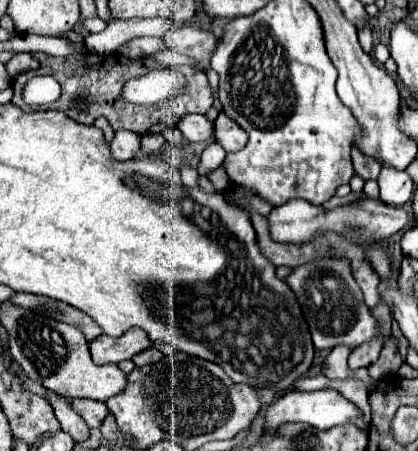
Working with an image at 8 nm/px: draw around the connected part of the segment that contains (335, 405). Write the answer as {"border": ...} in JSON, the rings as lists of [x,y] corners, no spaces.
{"border":[[[294,390],[294,392],[286,392],[282,398],[278,398],[278,402],[274,402],[268,408],[264,430],[276,430],[284,422],[306,422],[316,428],[332,428],[332,426],[344,424],[354,416],[358,416],[356,406],[336,390],[314,390],[314,392]]]}

